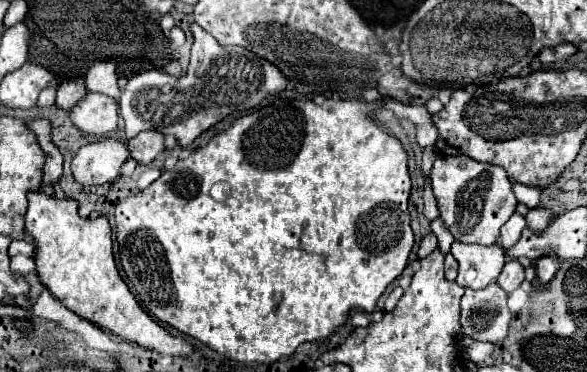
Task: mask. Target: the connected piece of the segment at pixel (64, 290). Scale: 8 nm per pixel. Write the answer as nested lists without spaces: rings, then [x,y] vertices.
[[[40,188],[28,192],[24,234],[32,236],[36,246],[34,262],[38,278],[68,310],[116,336],[138,342],[148,350],[170,356],[192,354],[194,348],[186,340],[170,336],[166,328],[162,328],[138,306],[132,292],[120,278],[112,254],[112,230],[106,218],[82,218],[74,198],[58,198],[56,194],[46,194]]]

